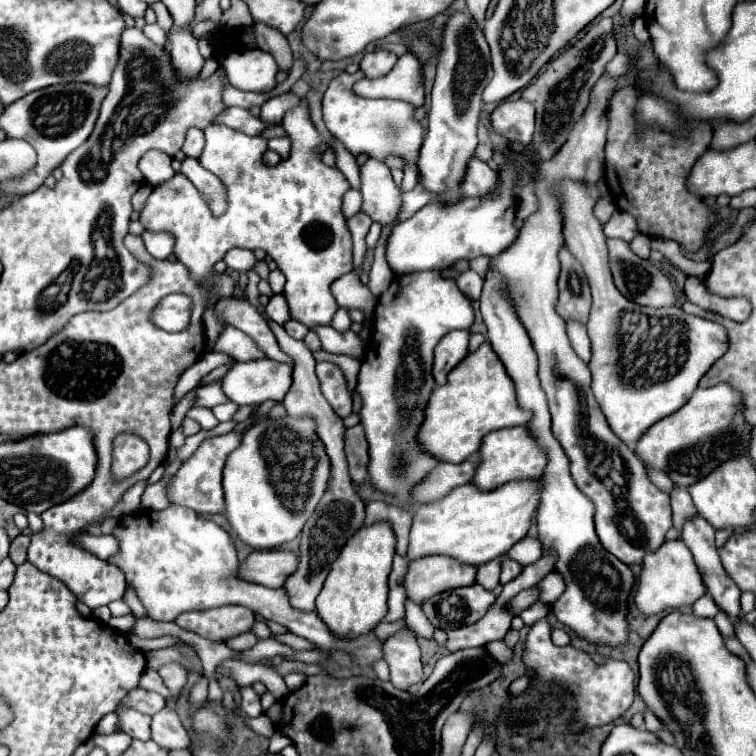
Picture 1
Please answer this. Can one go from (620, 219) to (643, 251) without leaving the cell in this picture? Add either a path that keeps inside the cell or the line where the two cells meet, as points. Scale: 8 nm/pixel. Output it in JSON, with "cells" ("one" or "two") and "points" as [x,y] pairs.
{"cells":"two","points":[[630,244],[634,240],[634,237],[637,237],[639,234],[641,234]]}

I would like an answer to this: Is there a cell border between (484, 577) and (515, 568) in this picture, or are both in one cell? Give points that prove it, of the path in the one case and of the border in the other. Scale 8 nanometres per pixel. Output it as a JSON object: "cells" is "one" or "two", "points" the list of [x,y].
{"cells":"two","points":[[499,583],[499,572],[503,556]]}

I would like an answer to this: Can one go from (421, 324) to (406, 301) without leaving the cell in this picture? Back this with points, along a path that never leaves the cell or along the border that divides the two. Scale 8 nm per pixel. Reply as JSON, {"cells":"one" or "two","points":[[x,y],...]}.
{"cells":"one","points":[[412,313]]}

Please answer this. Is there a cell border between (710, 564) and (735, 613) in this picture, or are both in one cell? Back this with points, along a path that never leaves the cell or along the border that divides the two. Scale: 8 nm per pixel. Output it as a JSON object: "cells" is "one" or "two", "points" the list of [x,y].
{"cells":"one","points":[[720,601]]}

